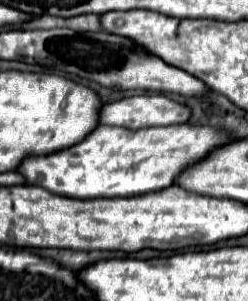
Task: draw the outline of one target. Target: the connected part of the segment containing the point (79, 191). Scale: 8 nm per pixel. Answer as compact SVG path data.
M98 125L80 143L68 149L50 155L24 157L16 173L26 179L26 185L40 185L50 193L64 197L134 197L170 187L184 167L196 163L208 153L208 149L224 145L226 141L232 141L232 137L218 129L200 125L170 125L138 131Z

